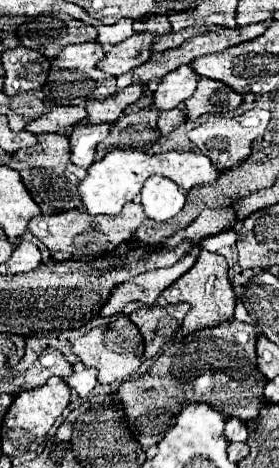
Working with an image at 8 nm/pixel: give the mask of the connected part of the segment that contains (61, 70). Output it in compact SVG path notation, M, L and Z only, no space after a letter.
M99 41L79 43L79 45L67 45L51 63L51 71L47 77L47 83L43 87L47 99L51 103L59 105L81 105L95 97L95 99L107 99L117 91L117 77L111 77L97 69L97 63L105 57L105 49Z

